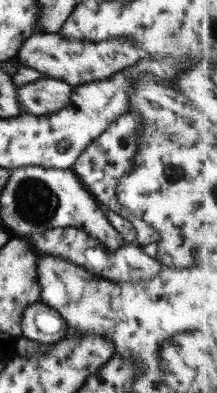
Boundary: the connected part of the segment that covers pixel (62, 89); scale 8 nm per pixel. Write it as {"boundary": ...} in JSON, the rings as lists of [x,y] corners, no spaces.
{"boundary":[[[42,77],[18,89],[18,101],[24,112],[48,115],[66,107],[71,102],[73,85],[63,80]]]}

